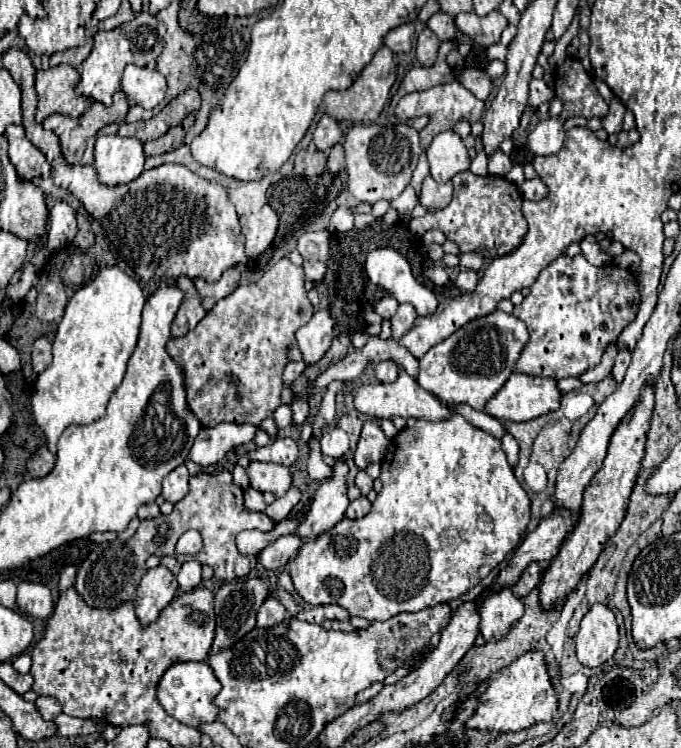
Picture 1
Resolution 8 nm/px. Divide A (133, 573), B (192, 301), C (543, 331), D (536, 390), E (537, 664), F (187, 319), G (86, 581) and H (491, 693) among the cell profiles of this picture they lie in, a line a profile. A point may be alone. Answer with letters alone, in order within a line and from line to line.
A G
B F
C
D
E H

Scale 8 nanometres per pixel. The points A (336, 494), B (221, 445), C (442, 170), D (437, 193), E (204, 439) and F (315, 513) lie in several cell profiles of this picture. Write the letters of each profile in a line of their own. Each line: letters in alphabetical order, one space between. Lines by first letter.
A F
B E
C
D

